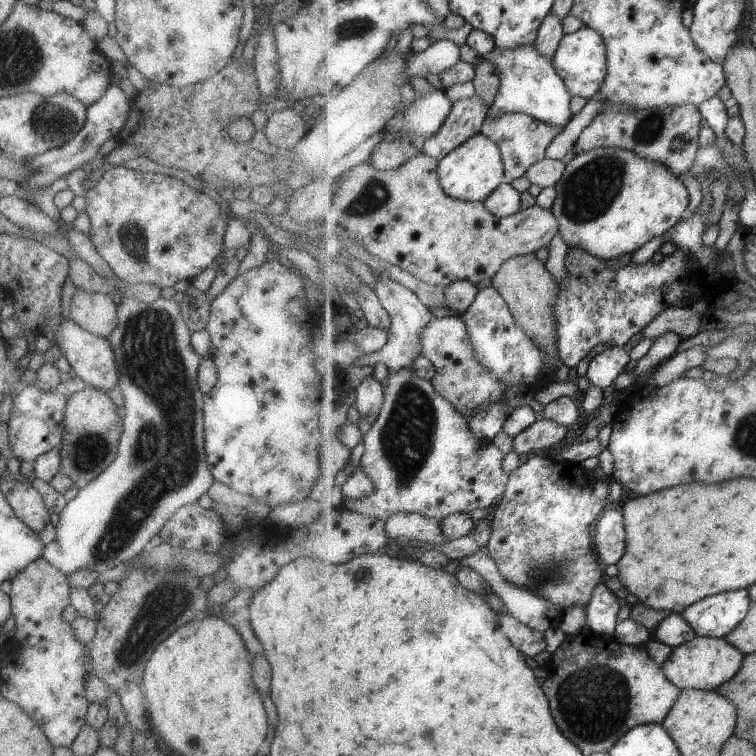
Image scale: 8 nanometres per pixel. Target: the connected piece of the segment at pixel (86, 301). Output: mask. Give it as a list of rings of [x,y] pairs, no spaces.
[[[76,287],[70,303],[70,319],[83,330],[95,336],[107,338],[112,334],[112,330],[116,328],[116,322],[118,322],[117,305],[111,296],[84,292],[82,288]]]

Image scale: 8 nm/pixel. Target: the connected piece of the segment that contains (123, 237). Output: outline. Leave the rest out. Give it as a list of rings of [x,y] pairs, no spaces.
[[[123,165],[108,167],[104,169],[102,180],[90,187],[84,198],[93,246],[122,281],[149,283],[160,289],[174,287],[181,280],[192,282],[224,251],[228,214],[208,194],[198,192],[182,180],[129,170]]]

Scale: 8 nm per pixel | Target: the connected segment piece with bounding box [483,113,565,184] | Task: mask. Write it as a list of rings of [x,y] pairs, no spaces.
[[[510,113],[498,118],[488,118],[484,124],[483,133],[498,142],[500,150],[503,151],[507,183],[514,183],[518,178],[524,177],[526,172],[542,160],[546,159],[546,150],[554,142],[556,136],[560,136],[565,128],[546,124],[538,118],[525,113]]]

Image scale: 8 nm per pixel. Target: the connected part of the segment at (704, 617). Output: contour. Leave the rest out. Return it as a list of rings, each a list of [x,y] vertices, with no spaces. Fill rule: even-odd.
[[[741,589],[708,596],[696,604],[692,604],[681,614],[692,624],[699,637],[727,638],[740,624],[746,621],[754,603],[751,590]]]

